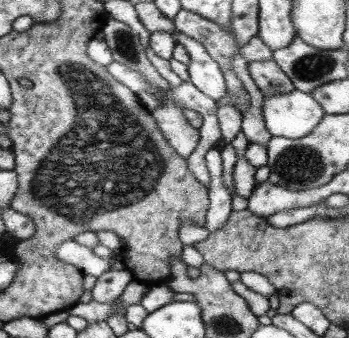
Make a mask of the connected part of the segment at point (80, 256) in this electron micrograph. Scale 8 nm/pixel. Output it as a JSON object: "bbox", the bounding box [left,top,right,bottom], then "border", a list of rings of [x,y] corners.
{"bbox":[55,239,110,279],"border":[[[73,239],[65,240],[55,252],[60,261],[76,266],[84,275],[96,279],[110,269],[110,261],[99,258],[91,248],[78,244]]]}

